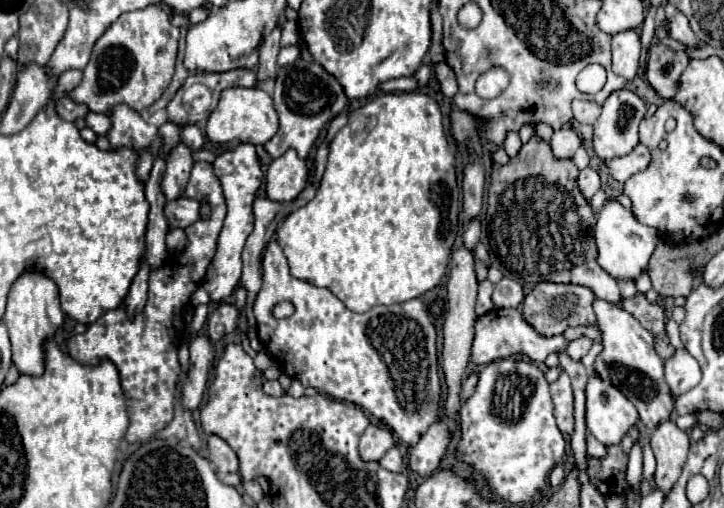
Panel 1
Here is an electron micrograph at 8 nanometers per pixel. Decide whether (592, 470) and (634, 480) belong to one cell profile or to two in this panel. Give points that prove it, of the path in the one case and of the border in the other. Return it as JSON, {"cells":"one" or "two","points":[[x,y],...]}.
{"cells":"two","points":[[631,488],[629,486],[629,483],[627,482],[626,477],[628,457],[632,445],[637,440],[639,440]]}

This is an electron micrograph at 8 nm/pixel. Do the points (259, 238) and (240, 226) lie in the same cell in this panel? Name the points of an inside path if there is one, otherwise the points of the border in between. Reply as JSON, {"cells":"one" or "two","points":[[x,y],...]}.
{"cells":"two","points":[[240,283],[243,267],[243,248],[253,227],[252,203],[259,195]]}

